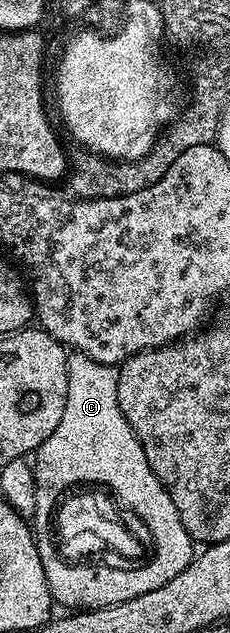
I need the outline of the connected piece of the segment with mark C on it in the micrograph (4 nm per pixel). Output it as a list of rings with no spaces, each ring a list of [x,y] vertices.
[[[74,351],[66,358],[66,374],[68,387],[60,421],[42,440],[32,457],[32,532],[40,551],[40,562],[44,563],[44,579],[51,598],[57,604],[59,601],[67,605],[70,611],[93,611],[99,607],[120,605],[129,597],[141,597],[141,590],[134,585],[131,588],[124,586],[127,585],[124,576],[110,569],[70,569],[70,565],[62,565],[62,561],[54,557],[50,541],[46,538],[46,513],[50,513],[54,493],[58,493],[66,481],[82,481],[82,477],[87,477],[89,481],[106,481],[106,485],[114,485],[114,489],[122,493],[122,501],[127,501],[138,514],[142,514],[144,527],[154,534],[160,550],[161,574],[175,572],[180,575],[194,560],[196,547],[184,531],[166,488],[148,467],[144,451],[120,411],[115,370],[94,361],[85,352]]]

